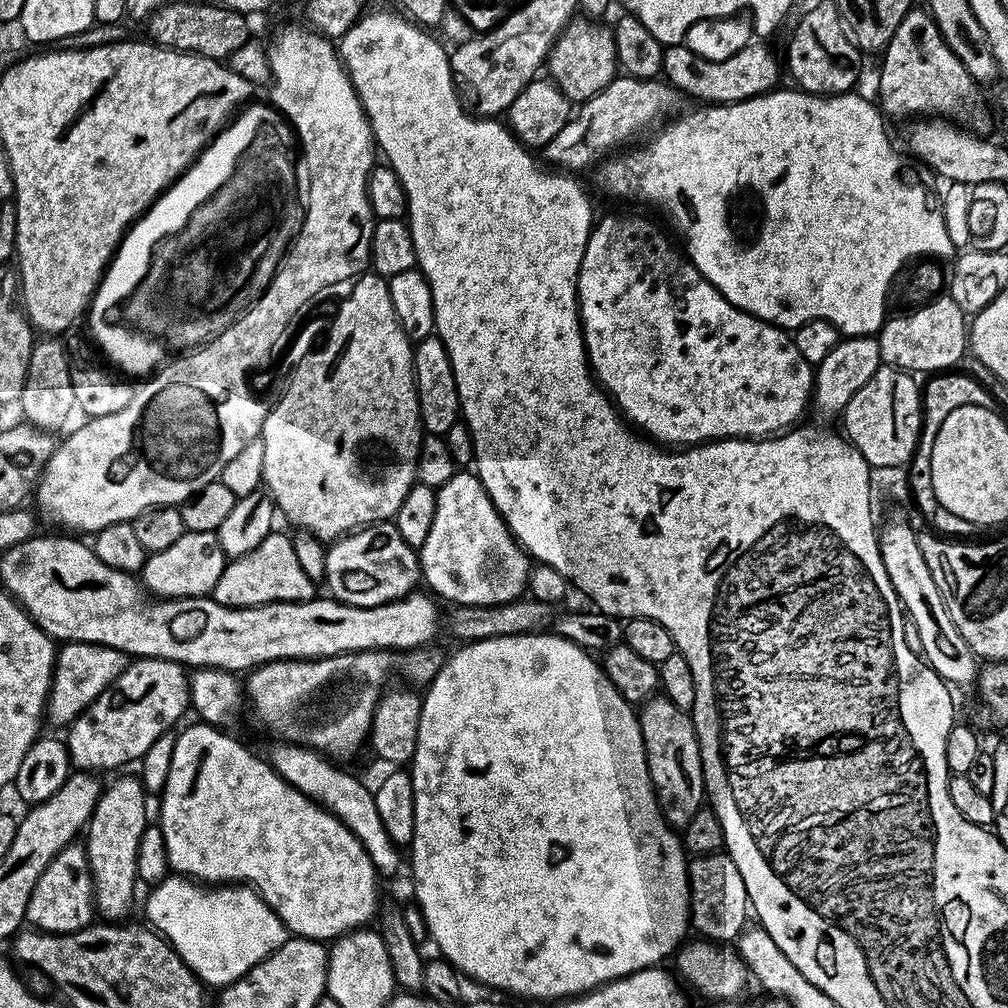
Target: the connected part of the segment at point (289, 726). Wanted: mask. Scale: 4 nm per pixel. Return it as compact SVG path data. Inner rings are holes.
M391 651L347 652L337 656L327 656L321 660L275 660L262 664L247 673L246 696L252 699L256 716L281 741L301 744L315 749L328 758L352 756L360 747L365 747L372 731L372 715L376 713L376 703L385 691L384 683L392 672L396 660Z

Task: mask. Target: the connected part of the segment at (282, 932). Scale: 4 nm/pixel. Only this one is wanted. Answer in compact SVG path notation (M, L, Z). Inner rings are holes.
M169 874L149 892L152 893L144 904L147 923L172 945L182 962L205 985L223 986L241 980L254 965L290 939L288 927L251 886L205 886L186 876Z

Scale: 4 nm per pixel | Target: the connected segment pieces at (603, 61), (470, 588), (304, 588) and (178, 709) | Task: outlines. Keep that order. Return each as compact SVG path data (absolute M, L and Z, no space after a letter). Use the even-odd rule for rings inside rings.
M592 18L569 20L556 43L548 51L546 72L552 83L559 86L562 94L566 94L568 100L583 102L594 98L594 94L602 91L618 75L611 27L603 28L600 22Z
M457 470L450 482L436 489L434 522L418 555L423 583L441 601L453 600L456 606L498 606L521 599L528 586L530 557L512 537L472 470Z
M273 530L254 550L241 556L231 557L225 563L218 582L212 587L211 599L231 608L253 608L259 604L274 602L298 602L310 600L317 595L317 585L302 571L298 554L294 554L292 536L283 536L280 530Z
M133 659L115 682L67 725L71 763L80 770L100 770L96 768L120 768L131 760L141 760L154 741L162 733L173 731L180 715L189 711L188 678L185 665L172 660Z

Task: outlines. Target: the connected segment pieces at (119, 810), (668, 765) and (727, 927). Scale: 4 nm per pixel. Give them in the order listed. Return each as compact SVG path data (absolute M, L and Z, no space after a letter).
M135 775L120 776L109 788L107 785L101 791L86 825L86 851L88 871L92 873L94 908L108 922L123 921L127 917L124 915L132 908L132 895L138 885L138 842L142 838L142 830L146 830L150 823L148 804L144 799L144 786Z
M663 694L644 701L638 719L656 801L660 804L664 821L673 828L682 830L690 822L690 818L698 814L706 800L704 767L700 757L700 743L696 737L696 725L689 713L675 708Z
M727 851L711 852L705 856L692 856L689 859L688 910L691 927L695 931L697 928L704 935L701 937L705 941L732 942L744 931L750 920L746 882L742 882L742 874L738 874L738 866L734 866L732 857Z

